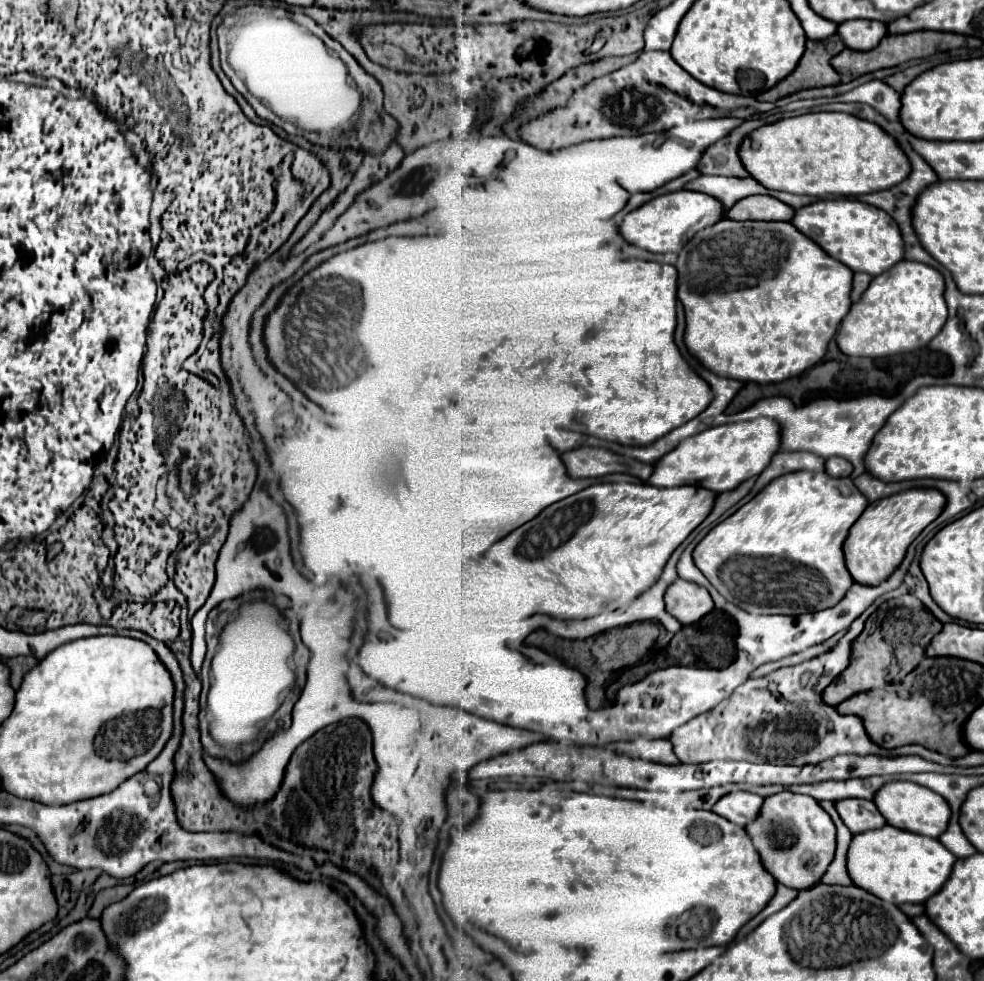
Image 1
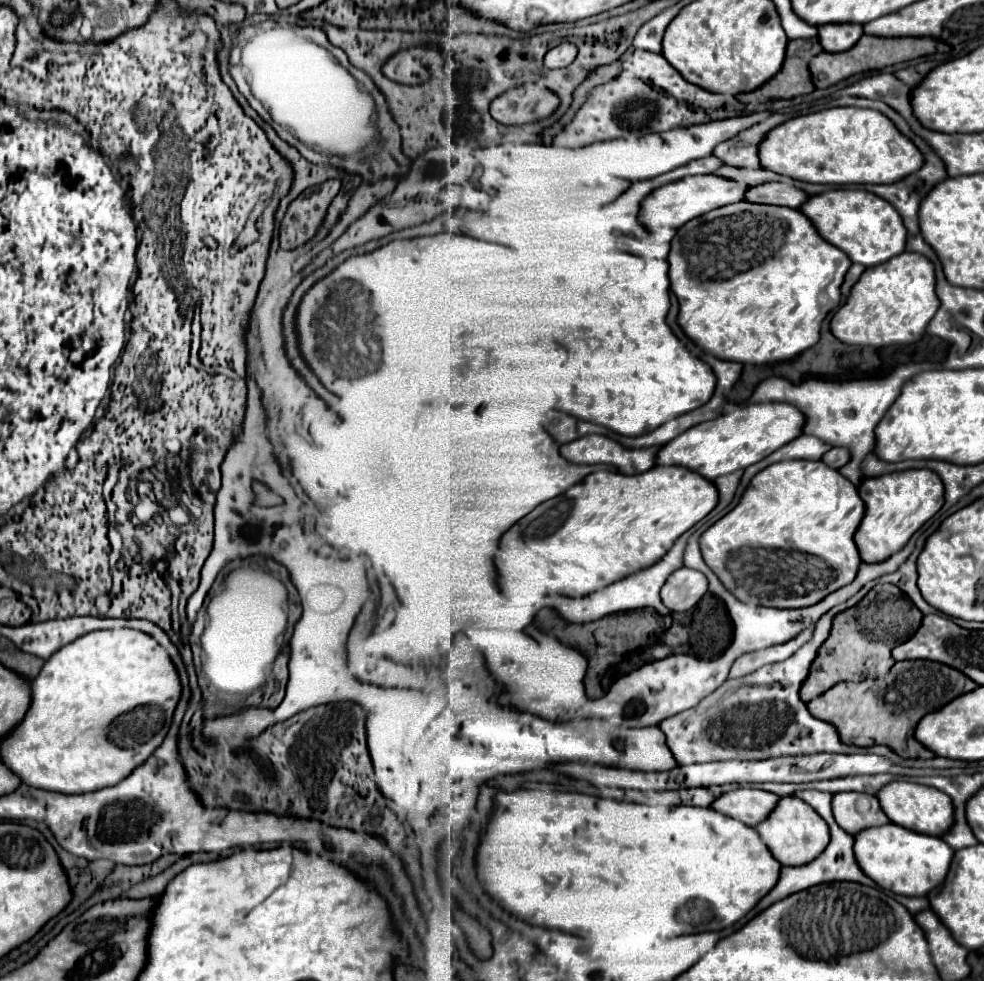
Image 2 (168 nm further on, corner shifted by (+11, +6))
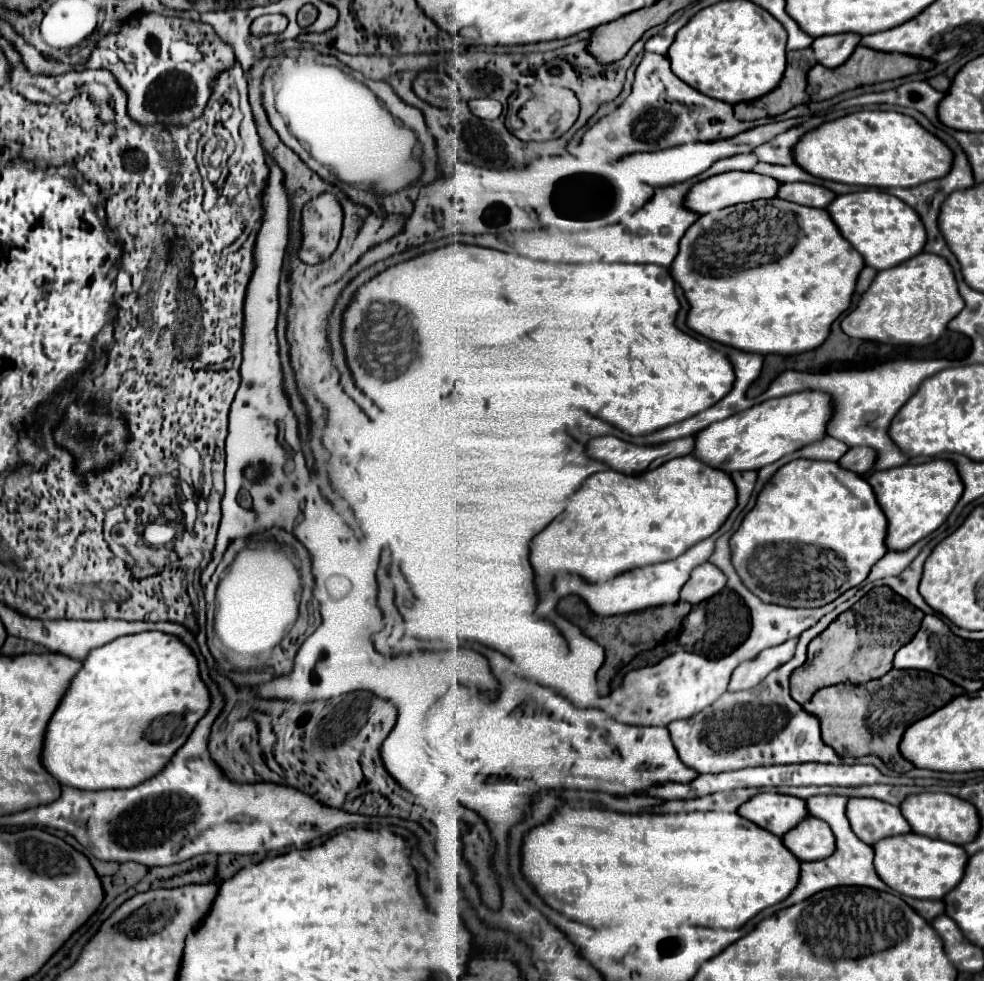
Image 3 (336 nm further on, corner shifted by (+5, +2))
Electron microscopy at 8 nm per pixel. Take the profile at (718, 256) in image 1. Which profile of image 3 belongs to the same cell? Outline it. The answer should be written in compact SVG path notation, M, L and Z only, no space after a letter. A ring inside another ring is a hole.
M772 197L772 199L758 199L758 201L750 201L750 203L738 203L732 207L724 207L720 211L712 211L708 215L700 215L698 221L694 225L690 225L690 229L686 231L686 235L680 241L680 253L672 263L672 277L682 285L692 309L688 313L688 327L694 329L696 333L718 341L722 345L730 345L748 353L760 353L760 355L770 355L770 353L778 353L778 355L796 355L796 353L804 353L810 349L816 349L818 345L824 343L824 339L830 333L830 325L850 307L852 303L852 295L856 289L856 279L860 275L860 271L864 269L864 259L860 257L860 253L842 237L842 233L838 231L836 223L832 221L830 213L826 209L814 209L814 207L804 207L780 197Z

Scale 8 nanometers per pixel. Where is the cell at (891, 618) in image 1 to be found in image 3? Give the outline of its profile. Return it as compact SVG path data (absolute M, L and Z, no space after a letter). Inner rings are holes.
M874 587L846 613L838 615L826 631L812 639L804 667L792 671L792 699L804 705L822 687L838 683L860 685L884 677L892 669L896 651L920 629L922 617L924 613L918 607L912 607L890 587Z

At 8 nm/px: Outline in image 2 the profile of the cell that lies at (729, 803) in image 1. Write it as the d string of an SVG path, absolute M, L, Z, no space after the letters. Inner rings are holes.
M740 787L740 789L732 789L732 791L720 795L710 807L720 811L722 815L728 815L732 819L738 819L738 821L754 827L770 815L770 811L776 807L778 799L780 799L778 795L768 793L768 791Z

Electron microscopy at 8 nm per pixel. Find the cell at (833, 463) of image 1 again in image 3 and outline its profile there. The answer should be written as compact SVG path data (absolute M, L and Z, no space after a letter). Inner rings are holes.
M852 447L838 463L858 475L866 475L876 463L876 451L872 447Z

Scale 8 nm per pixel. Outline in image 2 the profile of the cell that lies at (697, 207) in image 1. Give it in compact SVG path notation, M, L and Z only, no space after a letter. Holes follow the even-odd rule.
M696 175L696 177L684 177L680 181L674 181L670 185L662 185L660 189L652 191L642 203L638 211L640 223L648 231L658 231L662 227L668 229L680 229L684 223L688 223L694 217L700 217L702 213L708 213L712 209L736 203L744 199L746 187L736 181L728 181L716 175Z

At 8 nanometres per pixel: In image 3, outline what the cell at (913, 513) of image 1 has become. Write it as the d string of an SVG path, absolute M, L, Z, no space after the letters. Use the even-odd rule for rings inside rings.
M940 458L919 465L905 464L884 471L874 471L868 477L868 483L872 485L882 511L888 515L886 545L890 551L904 551L938 529L964 491L956 465Z

